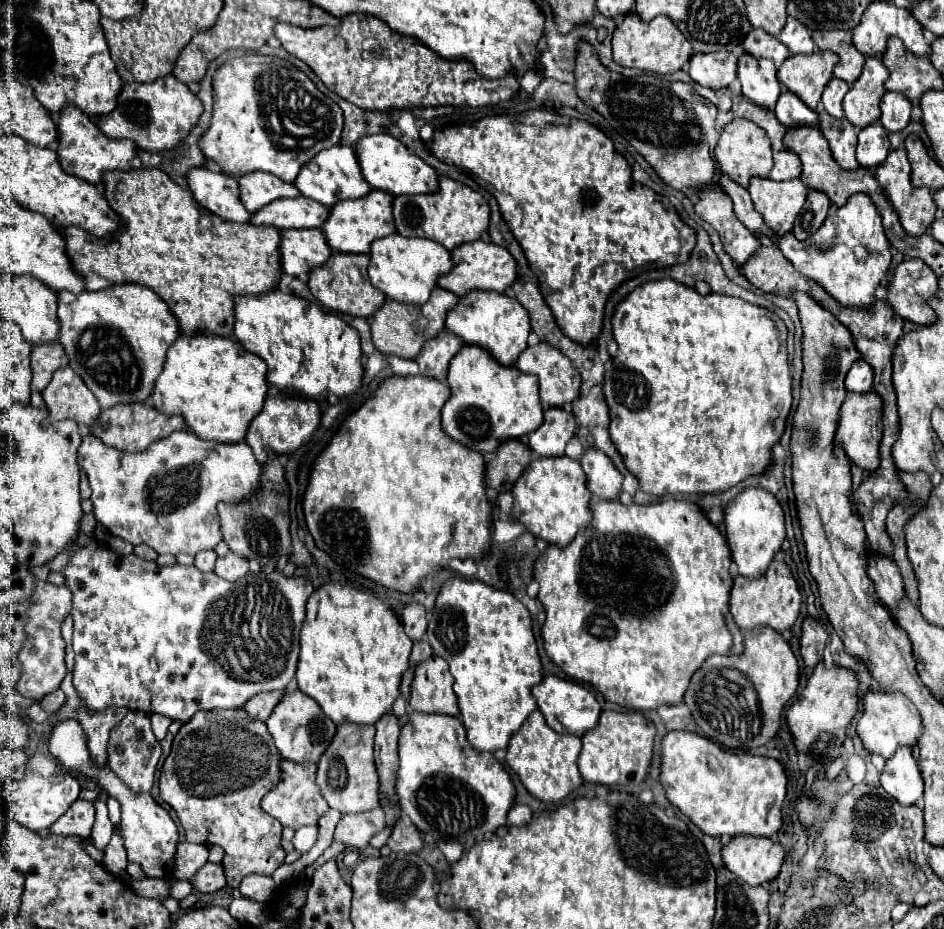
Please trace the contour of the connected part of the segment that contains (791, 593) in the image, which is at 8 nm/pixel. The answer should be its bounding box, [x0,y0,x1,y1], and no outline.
[731,560,801,634]

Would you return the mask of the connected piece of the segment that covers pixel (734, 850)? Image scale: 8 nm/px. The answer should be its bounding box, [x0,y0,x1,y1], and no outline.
[721,836,785,886]

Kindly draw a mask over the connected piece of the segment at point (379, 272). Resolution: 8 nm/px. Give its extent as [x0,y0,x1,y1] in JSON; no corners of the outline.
[369,234,453,304]

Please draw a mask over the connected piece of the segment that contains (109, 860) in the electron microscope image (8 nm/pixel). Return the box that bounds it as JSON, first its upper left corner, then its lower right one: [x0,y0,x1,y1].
[105,828,127,874]

